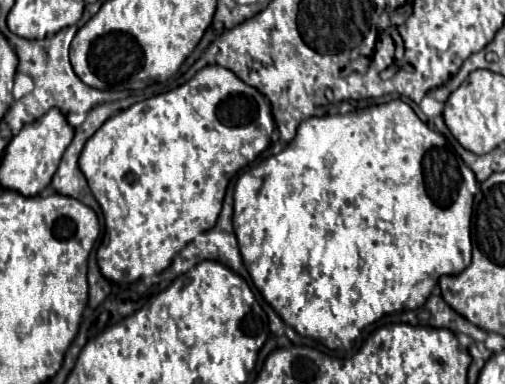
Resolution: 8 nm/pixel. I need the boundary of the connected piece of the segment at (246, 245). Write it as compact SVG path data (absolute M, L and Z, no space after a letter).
M401 99L383 103L383 105L371 105L359 111L351 111L347 115L337 113L337 115L325 115L325 117L309 117L299 125L297 137L285 147L285 151L261 161L257 167L251 167L237 179L233 193L233 227L239 241L243 263L255 287L265 297L265 301L299 335L311 337L329 349L349 351L367 325L371 325L373 321L381 319L387 313L421 307L425 299L431 295L441 275L457 275L465 267L469 267L473 191L467 181L473 181L473 179L463 169L467 171L467 167L455 155L453 147L447 143L447 139L441 133L435 133L433 129L429 129L415 115L415 111Z

